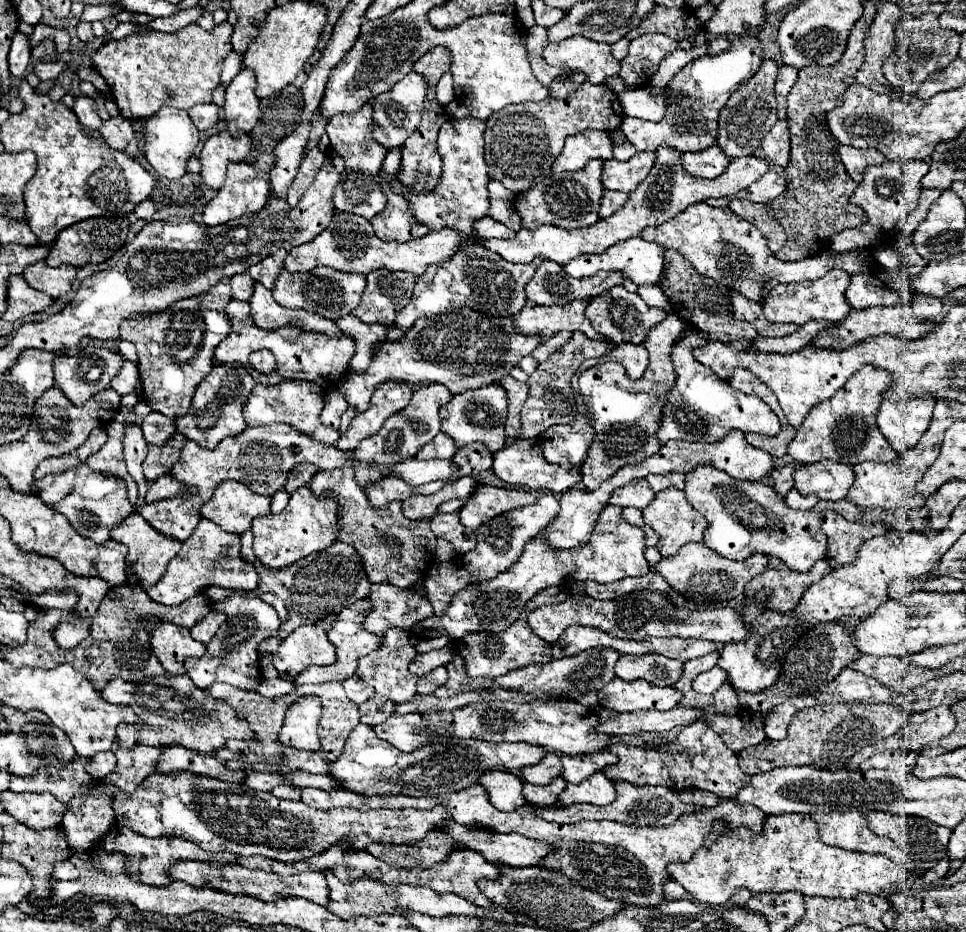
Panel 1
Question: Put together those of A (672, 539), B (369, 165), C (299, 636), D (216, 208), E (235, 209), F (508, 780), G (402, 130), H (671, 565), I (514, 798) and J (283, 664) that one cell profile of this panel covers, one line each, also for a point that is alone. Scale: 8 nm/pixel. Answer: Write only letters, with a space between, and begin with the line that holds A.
A
B
C J
D E
F I
G
H

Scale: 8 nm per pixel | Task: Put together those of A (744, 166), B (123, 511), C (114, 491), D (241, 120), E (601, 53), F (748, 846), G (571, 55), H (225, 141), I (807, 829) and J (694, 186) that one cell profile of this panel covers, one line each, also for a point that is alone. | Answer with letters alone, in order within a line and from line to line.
A J
B C
D
E G
F I
H

